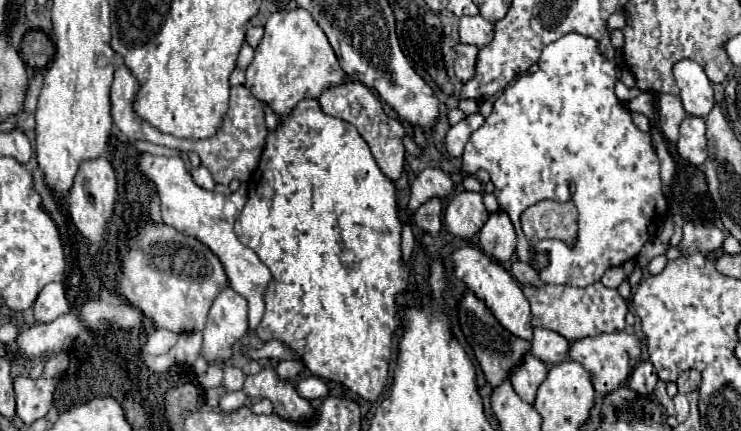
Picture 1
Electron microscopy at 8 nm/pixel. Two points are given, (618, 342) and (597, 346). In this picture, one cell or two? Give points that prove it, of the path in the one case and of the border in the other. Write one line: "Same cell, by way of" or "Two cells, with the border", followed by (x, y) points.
Same cell, by way of (611, 350)

